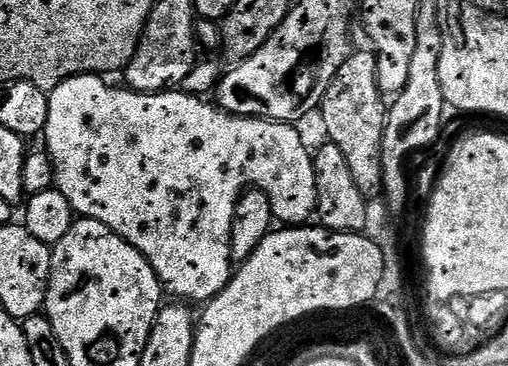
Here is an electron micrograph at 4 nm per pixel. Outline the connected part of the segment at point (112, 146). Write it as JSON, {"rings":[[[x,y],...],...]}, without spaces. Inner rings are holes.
{"rings":[[[77,74],[65,78],[58,87],[48,94],[48,118],[44,131],[44,149],[50,156],[50,163],[54,166],[54,186],[63,194],[71,205],[73,213],[83,218],[100,220],[100,224],[107,226],[116,236],[123,238],[132,248],[136,248],[148,260],[148,264],[156,272],[167,295],[175,294],[175,299],[185,300],[187,303],[205,304],[221,292],[230,282],[232,273],[232,259],[230,256],[230,229],[234,219],[234,205],[242,191],[247,188],[262,190],[268,196],[270,207],[275,219],[287,227],[306,224],[316,214],[316,178],[314,159],[311,147],[306,147],[302,134],[297,125],[289,122],[273,122],[267,118],[245,118],[229,114],[221,106],[197,94],[186,94],[175,88],[161,90],[155,94],[138,92],[125,84],[109,86],[107,79],[100,74]]]}

